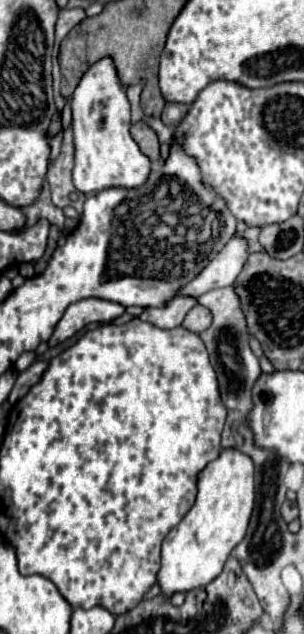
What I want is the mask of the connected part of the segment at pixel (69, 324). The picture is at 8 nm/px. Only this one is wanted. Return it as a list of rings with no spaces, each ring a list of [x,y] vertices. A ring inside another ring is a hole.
[[[95,297],[81,299],[67,307],[67,311],[63,313],[61,321],[57,323],[57,327],[49,339],[49,345],[53,347],[57,343],[63,343],[65,339],[73,337],[77,331],[81,331],[89,323],[95,323],[95,321],[109,323],[115,317],[119,317],[123,311],[125,311],[125,307],[119,303],[113,303],[113,301],[95,299]]]

